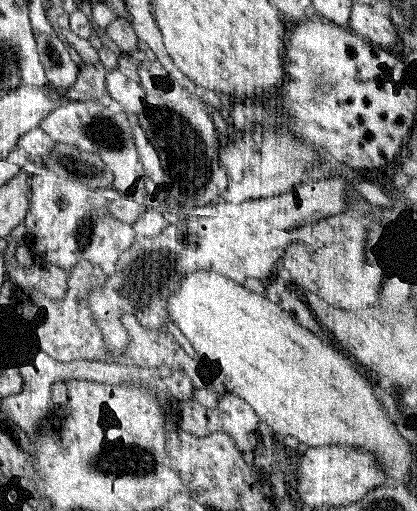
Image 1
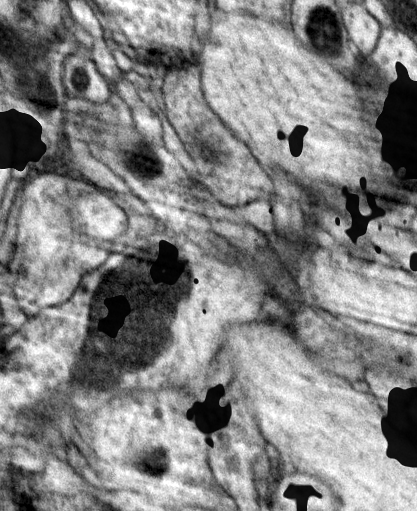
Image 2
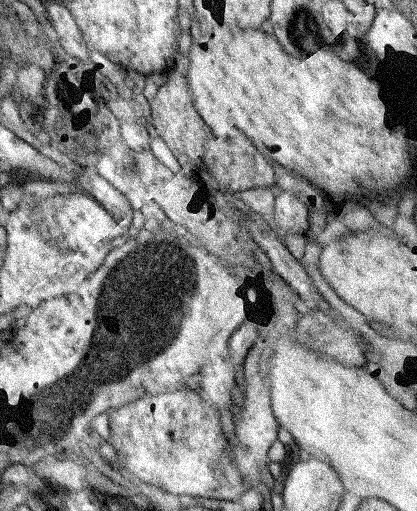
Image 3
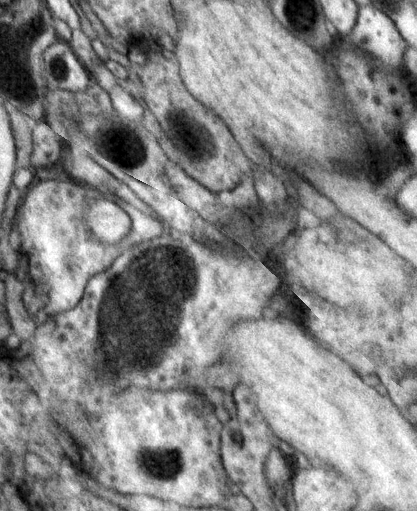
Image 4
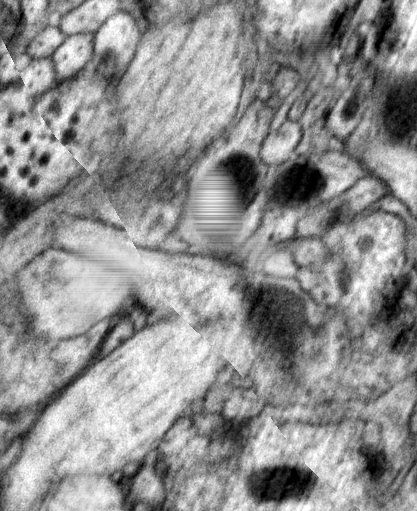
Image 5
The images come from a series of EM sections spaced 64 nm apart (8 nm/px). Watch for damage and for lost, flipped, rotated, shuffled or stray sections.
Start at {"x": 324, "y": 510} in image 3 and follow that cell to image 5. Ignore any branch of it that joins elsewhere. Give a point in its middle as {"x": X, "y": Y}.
{"x": 94, "y": 504}

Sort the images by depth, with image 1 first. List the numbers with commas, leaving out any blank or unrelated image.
1, 5, 4, 2, 3

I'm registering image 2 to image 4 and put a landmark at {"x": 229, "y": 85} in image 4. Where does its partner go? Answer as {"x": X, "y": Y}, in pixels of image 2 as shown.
{"x": 249, "y": 100}

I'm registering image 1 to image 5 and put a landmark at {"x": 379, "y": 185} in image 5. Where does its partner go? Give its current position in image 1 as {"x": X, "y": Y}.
{"x": 28, "y": 139}

